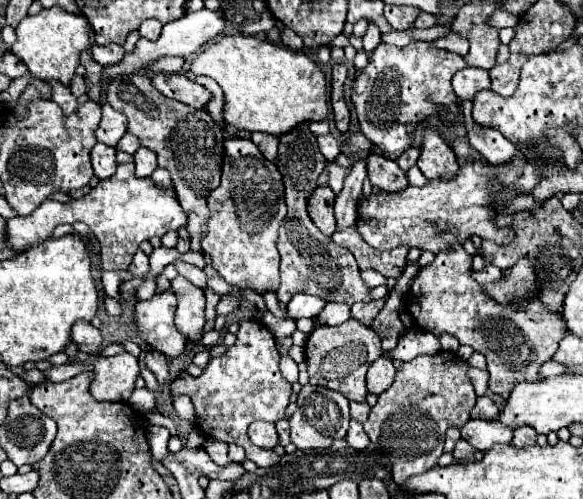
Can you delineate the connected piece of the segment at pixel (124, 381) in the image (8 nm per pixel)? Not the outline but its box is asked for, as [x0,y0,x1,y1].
[74,352,140,402]

